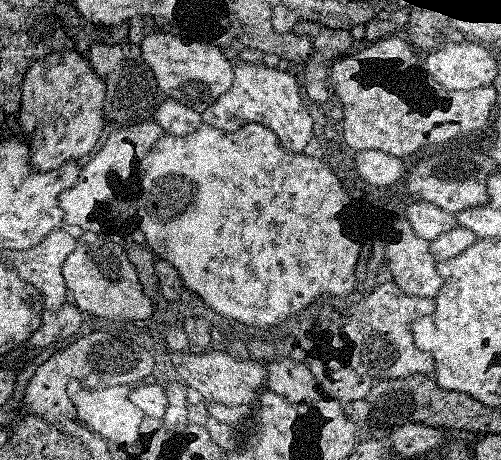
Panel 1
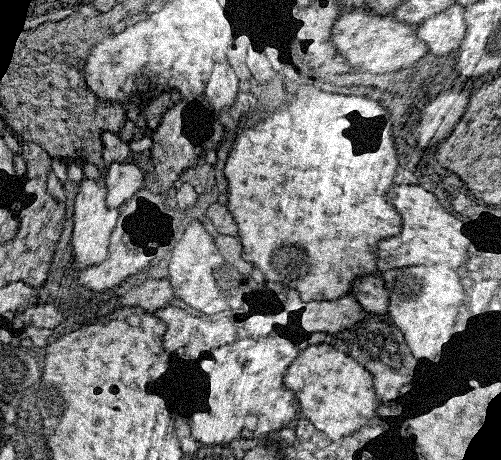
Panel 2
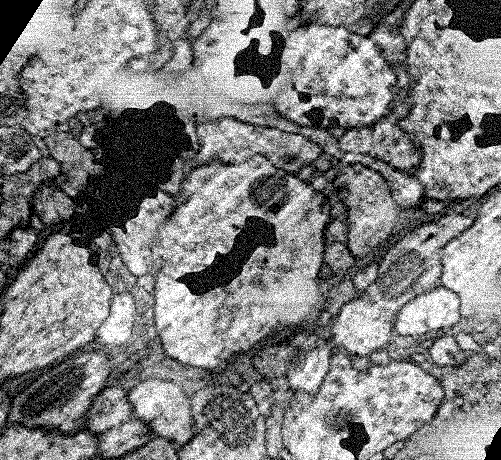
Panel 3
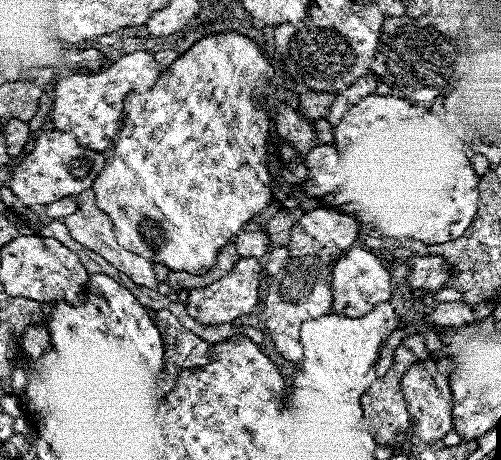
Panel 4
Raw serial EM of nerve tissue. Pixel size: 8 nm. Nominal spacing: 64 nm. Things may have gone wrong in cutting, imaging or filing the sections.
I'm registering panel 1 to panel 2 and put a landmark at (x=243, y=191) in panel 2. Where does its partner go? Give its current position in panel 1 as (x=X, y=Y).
(x=205, y=280)

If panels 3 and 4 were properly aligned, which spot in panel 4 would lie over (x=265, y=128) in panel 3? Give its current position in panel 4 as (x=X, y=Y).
(x=108, y=260)

